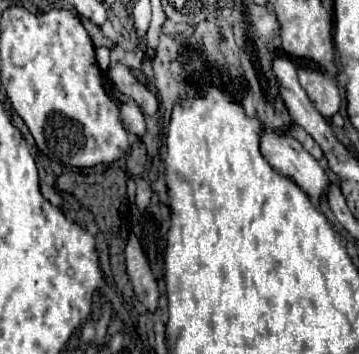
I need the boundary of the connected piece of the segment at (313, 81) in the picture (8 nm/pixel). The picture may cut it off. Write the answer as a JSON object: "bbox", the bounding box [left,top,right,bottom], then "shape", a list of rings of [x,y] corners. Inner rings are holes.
{"bbox":[298,68,340,118],"shape":[[[298,68],[298,78],[302,88],[306,90],[308,98],[312,100],[314,108],[324,116],[330,118],[338,112],[340,108],[340,92],[334,80],[330,80],[326,74],[308,70],[308,68]]]}

